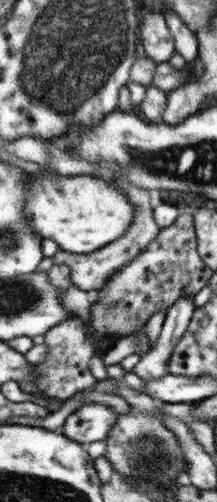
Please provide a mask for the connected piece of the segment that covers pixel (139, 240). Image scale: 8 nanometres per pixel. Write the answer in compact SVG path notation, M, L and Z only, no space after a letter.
M119 177L119 189L123 189L126 195L131 197L135 209L134 223L126 231L126 234L117 241L112 242L109 246L94 251L93 254L73 254L59 250L53 257L53 265L67 265L70 268L72 282L83 291L99 291L102 287L105 287L109 277L133 262L133 259L145 250L160 232L159 224L154 219L154 210L149 204L149 191L151 189L138 187L138 184L131 183L127 179L121 179L121 177Z

